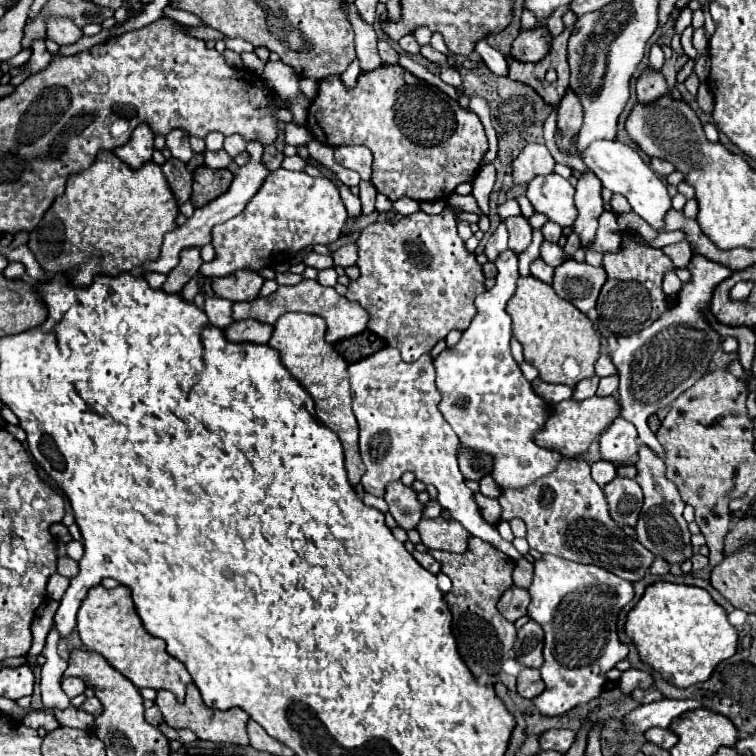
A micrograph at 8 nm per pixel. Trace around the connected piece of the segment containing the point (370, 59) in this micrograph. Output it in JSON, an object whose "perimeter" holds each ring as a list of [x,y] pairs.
{"perimeter":[[[342,2],[340,8],[342,8],[342,12],[346,12],[346,18],[354,28],[356,56],[360,60],[360,68],[362,70],[378,68],[382,64],[382,60],[380,60],[378,50],[376,50],[376,30],[360,18],[358,10],[354,8],[354,2]]]}

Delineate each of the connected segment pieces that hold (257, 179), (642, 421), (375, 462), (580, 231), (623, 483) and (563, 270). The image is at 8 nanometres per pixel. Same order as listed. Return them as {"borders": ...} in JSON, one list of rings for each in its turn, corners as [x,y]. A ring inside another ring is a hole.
{"borders":[[[[250,140],[248,146],[246,146],[246,150],[248,150],[248,154],[250,154],[250,162],[248,162],[246,166],[242,166],[240,172],[234,176],[234,180],[232,180],[228,192],[224,192],[222,196],[218,196],[218,198],[212,200],[210,204],[206,204],[206,206],[202,206],[202,208],[196,208],[194,214],[188,218],[188,222],[186,222],[184,226],[178,226],[176,230],[168,232],[168,234],[164,236],[162,256],[160,256],[156,262],[144,264],[142,270],[152,270],[152,272],[168,274],[168,272],[178,264],[178,256],[180,256],[180,250],[182,250],[182,248],[186,248],[186,246],[198,246],[198,248],[206,246],[206,244],[210,242],[210,230],[212,230],[212,226],[222,224],[222,222],[226,222],[226,220],[238,216],[238,214],[244,210],[246,202],[258,192],[258,188],[262,186],[262,180],[270,174],[270,172],[266,170],[266,166],[262,164],[262,150],[264,150],[264,146],[258,144],[258,140]]],[[[692,252],[686,270],[690,272],[690,280],[682,284],[678,292],[678,304],[674,308],[668,308],[648,328],[632,336],[618,338],[618,348],[610,354],[620,378],[620,416],[636,426],[640,442],[650,446],[658,456],[664,454],[664,448],[656,440],[654,432],[648,428],[646,420],[660,408],[670,406],[676,396],[680,396],[708,372],[710,360],[714,352],[722,346],[722,340],[720,334],[710,326],[706,310],[710,306],[714,288],[734,272],[724,264],[716,264],[714,260],[706,260],[706,256],[698,256],[698,252]]],[[[384,348],[350,364],[348,374],[352,384],[352,410],[360,424],[360,454],[366,466],[362,476],[364,490],[374,496],[384,496],[386,484],[400,480],[404,472],[412,472],[416,480],[426,486],[436,486],[440,506],[450,510],[454,520],[458,520],[472,536],[490,542],[512,560],[522,558],[522,554],[510,542],[502,540],[498,530],[494,526],[490,528],[480,516],[472,498],[474,492],[464,484],[464,476],[458,468],[460,440],[438,410],[440,394],[434,386],[432,356],[422,354],[416,362],[404,362],[398,348]]],[[[592,172],[582,174],[582,178],[576,184],[574,204],[578,208],[578,218],[572,226],[572,230],[580,236],[580,248],[584,248],[584,250],[586,250],[586,244],[590,244],[590,240],[594,240],[594,232],[598,228],[598,216],[604,210],[600,190],[602,190],[602,184]]],[[[614,478],[604,486],[604,494],[610,506],[610,516],[614,522],[636,526],[642,508],[642,490],[630,478]]],[[[566,260],[556,268],[552,288],[560,298],[572,302],[582,312],[588,312],[596,306],[596,298],[604,282],[604,268],[594,268],[586,262]]]]}

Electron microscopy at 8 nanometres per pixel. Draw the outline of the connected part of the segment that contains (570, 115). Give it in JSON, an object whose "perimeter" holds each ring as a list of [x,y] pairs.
{"perimeter":[[[568,88],[566,96],[558,104],[558,128],[562,130],[562,146],[560,150],[568,146],[568,140],[578,134],[582,126],[582,104],[578,104],[578,96],[574,96],[574,90]]]}

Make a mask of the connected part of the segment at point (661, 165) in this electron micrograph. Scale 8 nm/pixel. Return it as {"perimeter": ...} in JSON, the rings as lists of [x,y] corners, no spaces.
{"perimeter":[[[652,158],[652,160],[650,160],[650,168],[654,168],[654,172],[658,172],[662,178],[668,176],[670,172],[674,172],[672,164],[666,162],[666,160],[660,160],[660,158]]]}

